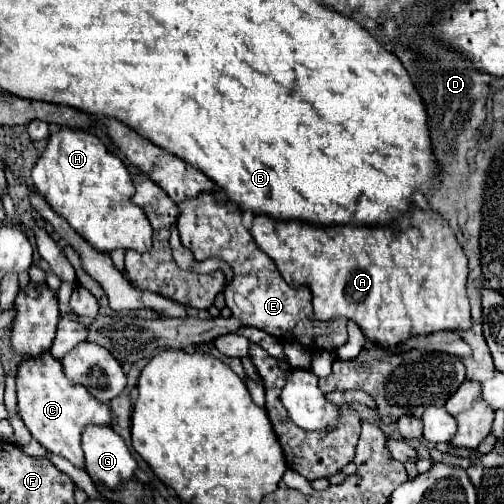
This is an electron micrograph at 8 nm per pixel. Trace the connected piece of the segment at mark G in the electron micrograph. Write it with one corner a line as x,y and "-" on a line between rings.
89,425
83,431
83,453
91,479
109,491
135,477
137,461
111,427

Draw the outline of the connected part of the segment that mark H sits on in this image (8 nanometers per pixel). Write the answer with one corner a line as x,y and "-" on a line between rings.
61,127
51,133
47,149
31,169
33,189
53,205
53,211
61,215
93,249
111,253
115,249
145,253
151,247
151,225
139,221
141,209
131,203
135,191
133,181
123,161
111,153
99,137

